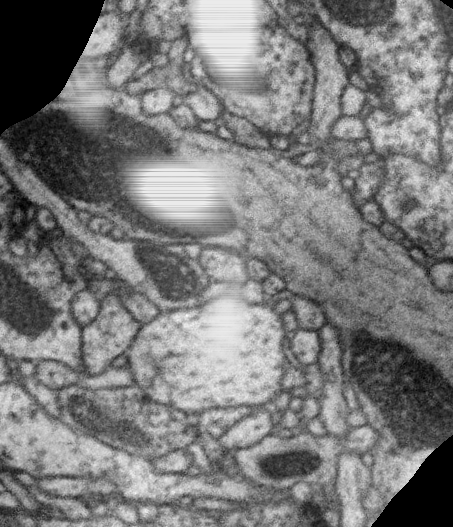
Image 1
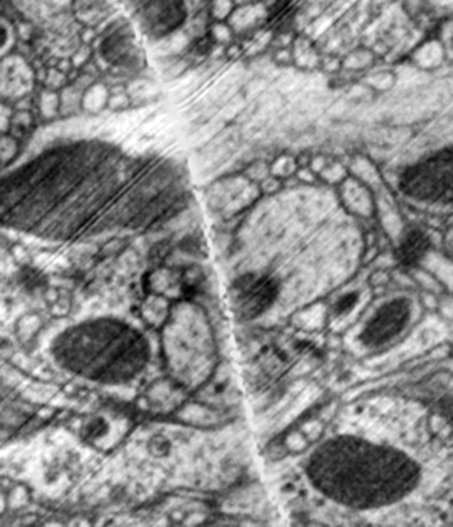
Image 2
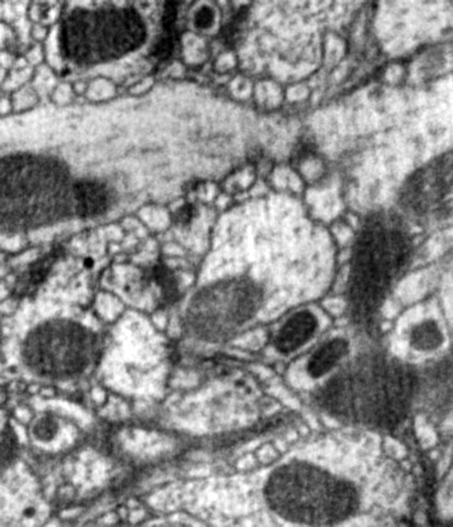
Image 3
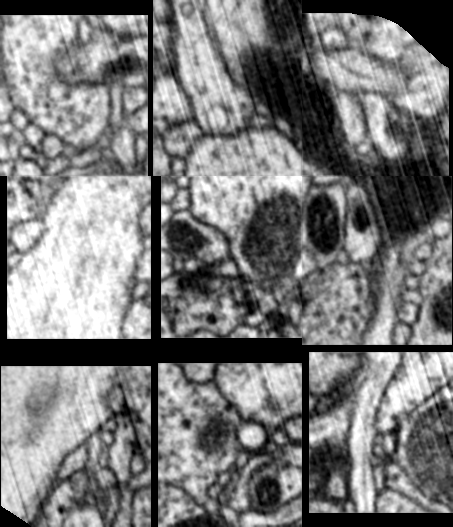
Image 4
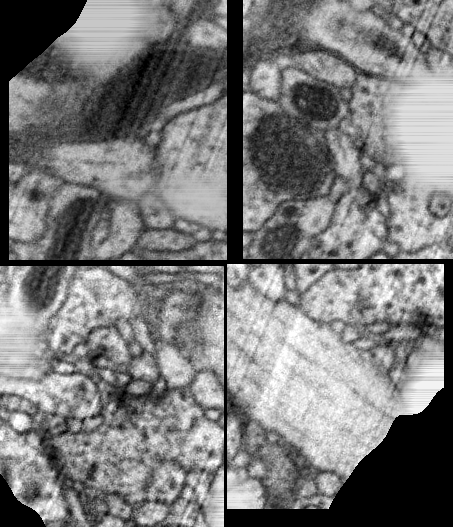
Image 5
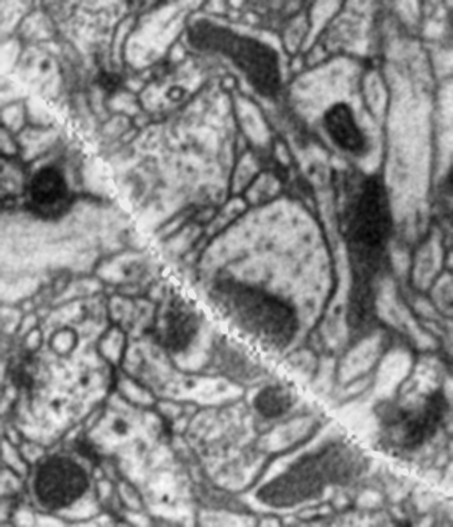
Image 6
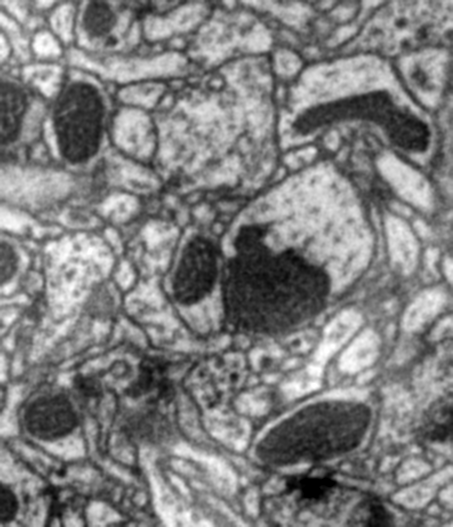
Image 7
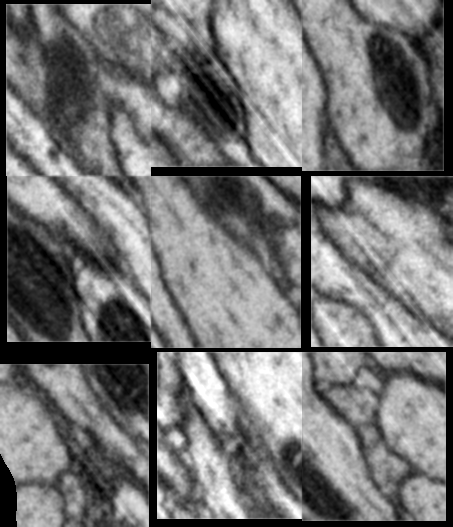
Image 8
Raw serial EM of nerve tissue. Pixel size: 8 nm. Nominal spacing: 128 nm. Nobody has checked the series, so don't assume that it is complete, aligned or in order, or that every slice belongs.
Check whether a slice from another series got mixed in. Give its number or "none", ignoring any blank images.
8

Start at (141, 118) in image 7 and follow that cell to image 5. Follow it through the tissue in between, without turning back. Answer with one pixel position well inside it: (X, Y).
(206, 388)

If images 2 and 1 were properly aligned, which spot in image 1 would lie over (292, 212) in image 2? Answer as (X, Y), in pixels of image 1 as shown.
(252, 320)

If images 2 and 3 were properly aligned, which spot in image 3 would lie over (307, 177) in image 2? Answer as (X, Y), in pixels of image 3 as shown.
(270, 198)

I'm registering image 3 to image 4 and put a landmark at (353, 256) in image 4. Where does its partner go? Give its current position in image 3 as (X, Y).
(279, 381)

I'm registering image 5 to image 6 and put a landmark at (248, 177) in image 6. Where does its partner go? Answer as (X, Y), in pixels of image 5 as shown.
(146, 233)

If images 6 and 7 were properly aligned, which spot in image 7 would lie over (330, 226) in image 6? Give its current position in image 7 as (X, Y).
(362, 207)

